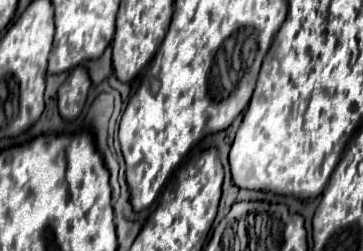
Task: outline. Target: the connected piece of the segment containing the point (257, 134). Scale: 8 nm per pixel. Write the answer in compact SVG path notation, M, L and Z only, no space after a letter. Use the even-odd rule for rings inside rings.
M286 17L274 37L270 53L262 63L252 101L230 149L232 181L240 189L312 199L320 197L328 185L328 179L346 145L338 145L338 141L334 141L334 113L326 113L326 89L314 89L314 85L318 85L318 77L322 77L322 69L318 69L318 61L310 65L310 57L318 57L318 37L314 37L314 25L310 25L310 21L302 21L302 17Z

